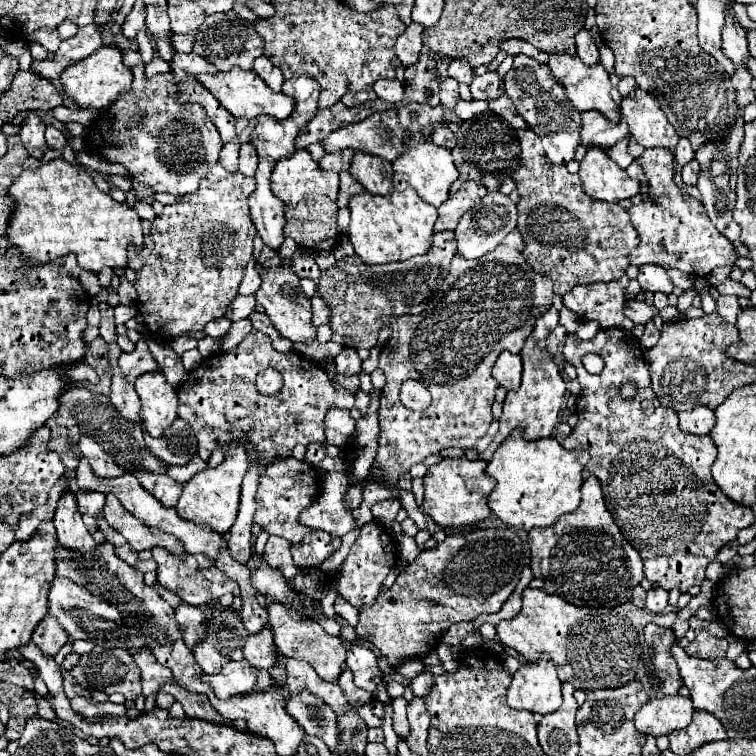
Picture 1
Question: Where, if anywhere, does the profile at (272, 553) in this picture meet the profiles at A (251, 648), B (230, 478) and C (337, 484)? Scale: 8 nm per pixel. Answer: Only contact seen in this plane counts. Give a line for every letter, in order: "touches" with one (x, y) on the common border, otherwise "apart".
A: apart
B: apart
C: apart

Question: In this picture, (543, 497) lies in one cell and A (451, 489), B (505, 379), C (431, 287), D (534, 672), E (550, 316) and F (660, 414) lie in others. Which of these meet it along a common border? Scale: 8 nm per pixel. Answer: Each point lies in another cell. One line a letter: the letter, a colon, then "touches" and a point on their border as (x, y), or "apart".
A: touches (494, 486)
B: apart
C: apart
D: apart
E: touches (522, 437)
F: touches (578, 449)

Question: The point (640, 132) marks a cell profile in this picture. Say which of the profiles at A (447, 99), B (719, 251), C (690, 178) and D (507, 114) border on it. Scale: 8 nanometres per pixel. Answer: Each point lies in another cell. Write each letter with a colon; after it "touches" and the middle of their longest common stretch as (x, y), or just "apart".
A: apart
B: touches (658, 146)
C: apart
D: apart

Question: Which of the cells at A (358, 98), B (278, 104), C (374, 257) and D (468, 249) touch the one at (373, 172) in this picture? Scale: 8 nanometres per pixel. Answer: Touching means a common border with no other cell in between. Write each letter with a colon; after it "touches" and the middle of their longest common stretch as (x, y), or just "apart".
A: apart
B: apart
C: touches (378, 194)
D: apart

